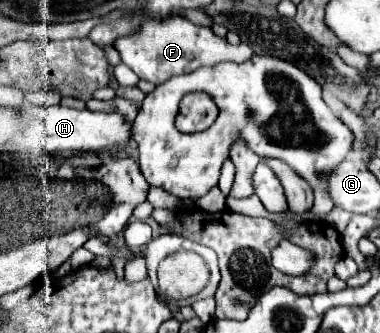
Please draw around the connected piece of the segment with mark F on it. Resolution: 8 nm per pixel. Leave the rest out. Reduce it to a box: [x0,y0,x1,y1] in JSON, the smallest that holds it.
[114,16,252,84]

